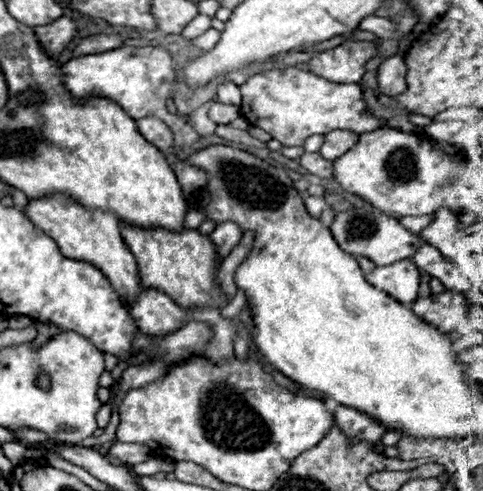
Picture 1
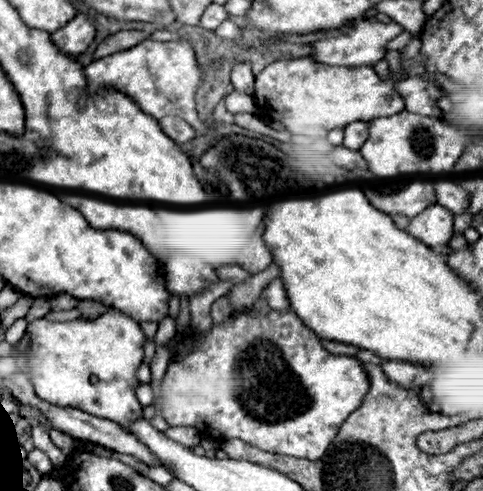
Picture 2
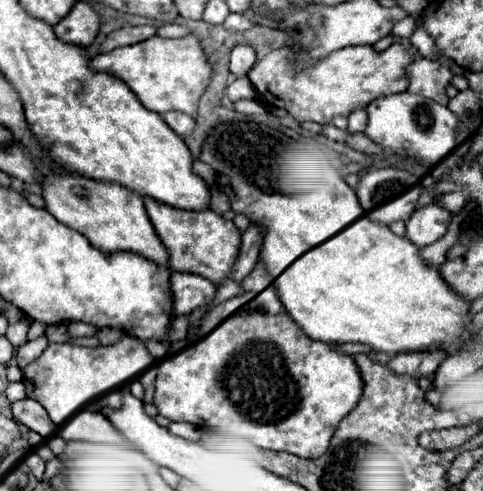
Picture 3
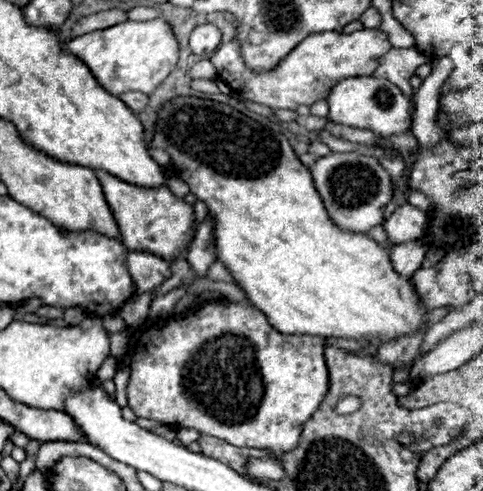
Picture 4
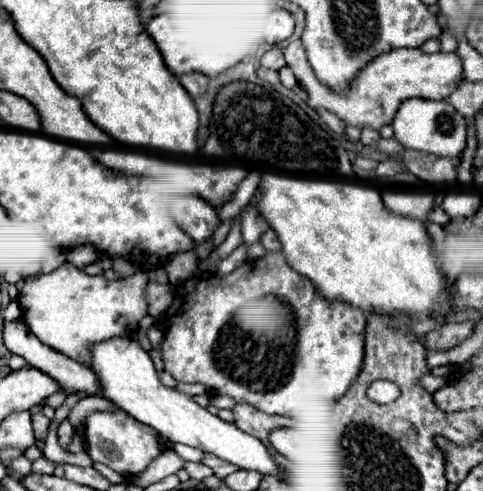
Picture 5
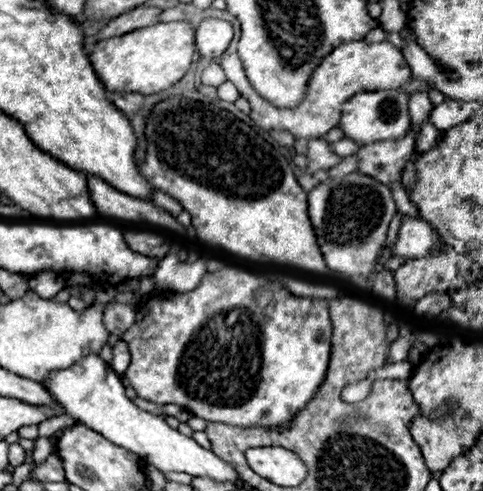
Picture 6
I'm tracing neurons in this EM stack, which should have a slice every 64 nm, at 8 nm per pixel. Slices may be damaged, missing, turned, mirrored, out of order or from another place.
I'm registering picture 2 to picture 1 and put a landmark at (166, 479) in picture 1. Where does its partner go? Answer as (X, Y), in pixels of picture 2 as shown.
(218, 459)

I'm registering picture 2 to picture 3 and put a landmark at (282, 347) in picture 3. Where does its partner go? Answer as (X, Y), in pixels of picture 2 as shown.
(281, 343)

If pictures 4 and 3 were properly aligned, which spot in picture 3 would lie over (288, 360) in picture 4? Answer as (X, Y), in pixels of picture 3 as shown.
(316, 363)

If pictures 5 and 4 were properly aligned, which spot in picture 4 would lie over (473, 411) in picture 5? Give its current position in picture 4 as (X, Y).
(439, 410)

